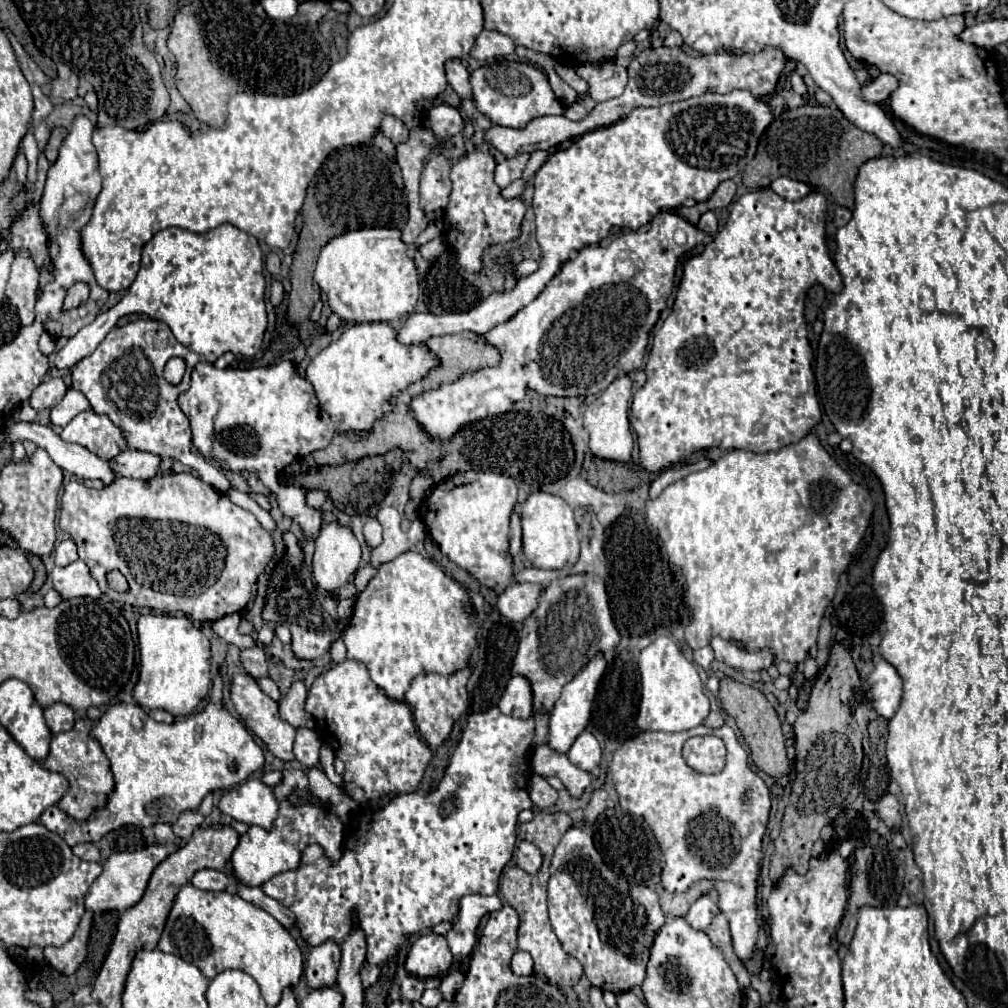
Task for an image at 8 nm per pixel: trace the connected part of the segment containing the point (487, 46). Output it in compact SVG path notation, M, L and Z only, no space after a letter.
M483 30L477 36L469 56L475 60L489 60L489 58L513 54L513 52L515 52L515 44L509 36L505 36L501 32L493 32L493 30Z

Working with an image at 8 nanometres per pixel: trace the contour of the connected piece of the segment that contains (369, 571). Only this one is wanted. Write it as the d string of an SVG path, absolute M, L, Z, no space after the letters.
M367 564L367 566L361 566L359 570L357 570L357 574L355 574L355 588L361 592L365 586L367 586L367 582L369 582L369 578L373 578L373 574L375 574L375 568L371 566L371 564Z

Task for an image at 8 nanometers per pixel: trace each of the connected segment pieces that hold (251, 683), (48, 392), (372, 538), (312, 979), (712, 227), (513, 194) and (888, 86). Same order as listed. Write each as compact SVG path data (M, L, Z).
M235 674L233 676L233 682L231 682L231 702L235 704L235 710L241 716L241 720L245 722L245 726L251 728L251 732L265 742L269 752L273 752L281 760L293 760L295 758L293 756L295 728L289 722L281 720L279 704L275 700L271 700L267 694L261 692L261 688L259 688L259 684L255 682L253 676L249 676L249 674Z
M53 376L53 378L41 382L41 384L35 388L35 392L33 392L29 404L31 404L31 408L35 408L35 410L51 408L51 406L55 406L55 404L65 396L65 392L67 392L67 386L65 386L63 378Z
M369 518L363 528L363 534L365 534L365 542L367 546L379 546L383 541L382 527L375 518Z
M325 940L323 944L315 946L307 956L305 978L309 988L323 988L333 986L337 980L341 960L341 946L333 940Z
M711 210L705 212L701 216L701 220L697 222L697 228L703 230L703 232L707 232L707 234L711 234L711 236L715 236L717 234L717 216Z
M519 178L519 180L515 180L513 184L509 184L507 188L503 188L503 190L501 190L501 196L503 196L503 198L521 198L523 192L525 192L525 188L527 188L527 180Z
M879 74L869 86L863 86L863 96L869 102L879 104L885 98L889 98L897 86L899 86L899 80L893 74Z

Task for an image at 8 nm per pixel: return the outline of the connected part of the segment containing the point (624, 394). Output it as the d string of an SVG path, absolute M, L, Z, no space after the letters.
M621 374L609 384L609 388L601 396L597 396L595 402L587 406L583 418L585 418L585 430L589 432L589 450L593 456L613 462L629 462L633 450L633 434L627 420L631 396L633 396L633 382L627 374Z

